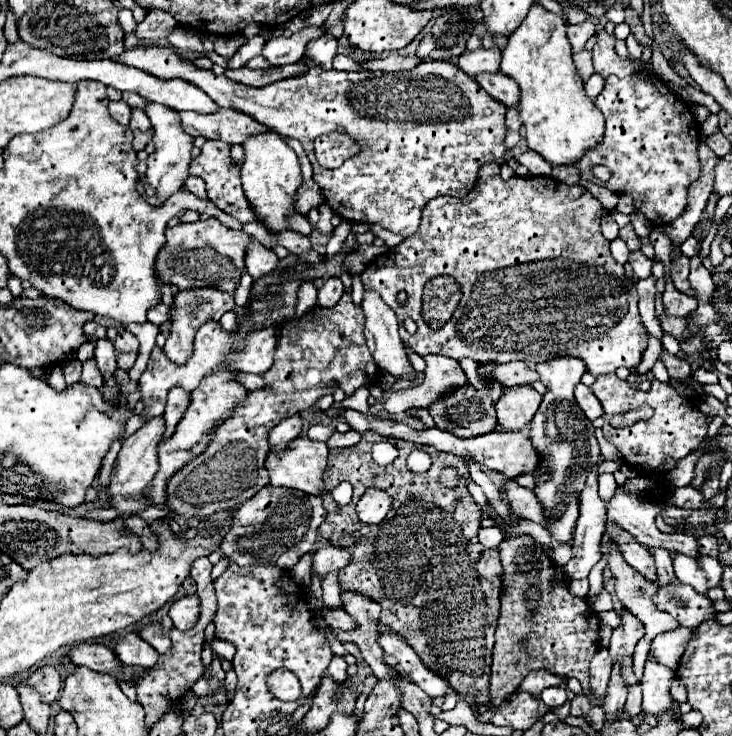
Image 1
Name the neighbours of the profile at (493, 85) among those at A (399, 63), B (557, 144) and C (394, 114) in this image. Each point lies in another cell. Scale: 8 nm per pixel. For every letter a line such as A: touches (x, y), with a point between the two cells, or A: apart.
A: apart
B: touches (515, 82)
C: touches (488, 94)

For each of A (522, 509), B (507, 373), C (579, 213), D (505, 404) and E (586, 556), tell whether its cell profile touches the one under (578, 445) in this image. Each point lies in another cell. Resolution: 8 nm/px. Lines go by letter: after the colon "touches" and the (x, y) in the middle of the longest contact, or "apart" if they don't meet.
A: touches (538, 503)
B: touches (537, 373)
C: touches (565, 356)
D: touches (536, 411)
E: touches (579, 509)

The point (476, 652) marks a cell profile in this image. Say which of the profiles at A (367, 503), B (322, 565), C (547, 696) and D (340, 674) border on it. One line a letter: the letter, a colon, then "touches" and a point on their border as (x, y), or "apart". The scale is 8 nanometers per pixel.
A: touches (387, 511)
B: touches (342, 549)
C: apart
D: apart

